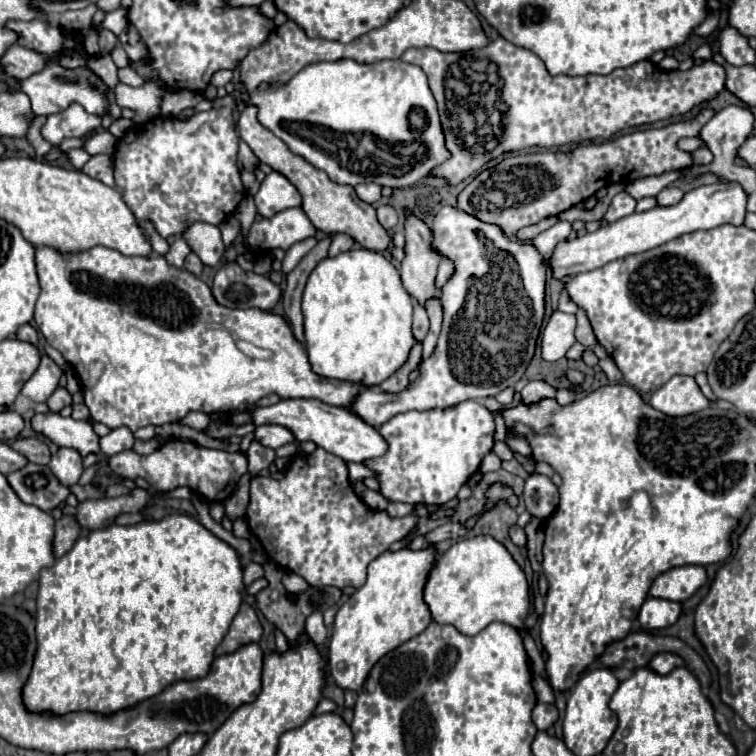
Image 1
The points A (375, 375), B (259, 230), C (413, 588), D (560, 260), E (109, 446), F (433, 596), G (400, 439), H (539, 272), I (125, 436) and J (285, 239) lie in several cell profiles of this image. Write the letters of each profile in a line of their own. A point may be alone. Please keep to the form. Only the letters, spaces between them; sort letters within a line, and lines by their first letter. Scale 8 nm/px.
A
B J
C
D
E I
F
G
H

